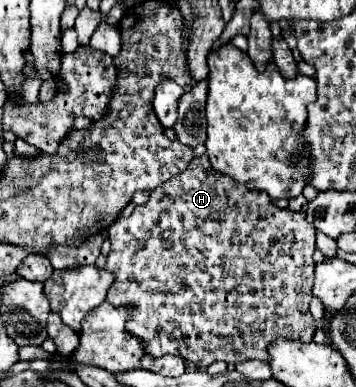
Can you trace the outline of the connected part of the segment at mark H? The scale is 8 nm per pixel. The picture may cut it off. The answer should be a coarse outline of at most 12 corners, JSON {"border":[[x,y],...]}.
{"border":[[206,155],[108,227],[152,357],[312,341],[316,229]]}

